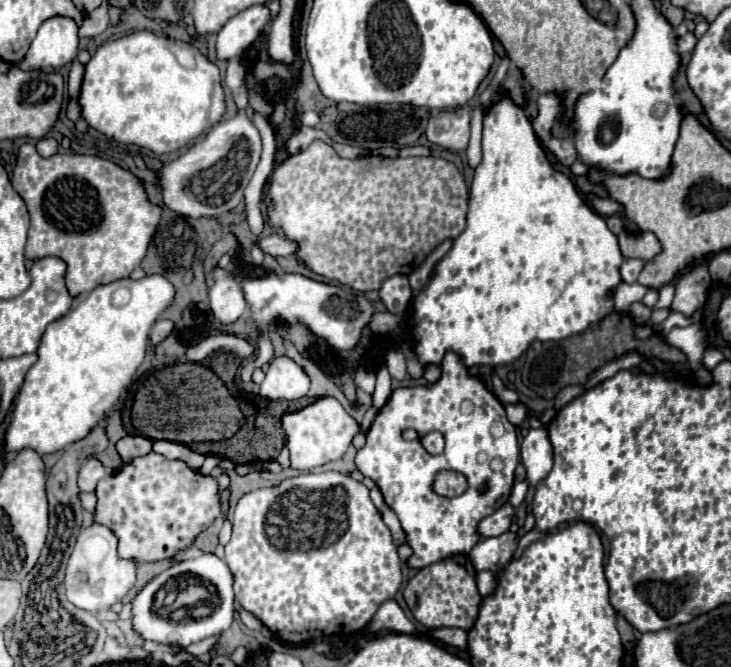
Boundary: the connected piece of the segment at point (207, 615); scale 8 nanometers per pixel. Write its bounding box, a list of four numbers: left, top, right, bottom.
[133,554,235,646]

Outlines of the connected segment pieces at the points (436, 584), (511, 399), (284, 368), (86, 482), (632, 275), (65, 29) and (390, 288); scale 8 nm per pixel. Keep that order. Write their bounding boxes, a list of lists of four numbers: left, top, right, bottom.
[[403,554,481,630],[491,375,519,404],[261,356,309,400],[79,458,109,492],[621,258,645,282],[19,16,79,70],[379,276,411,314]]

